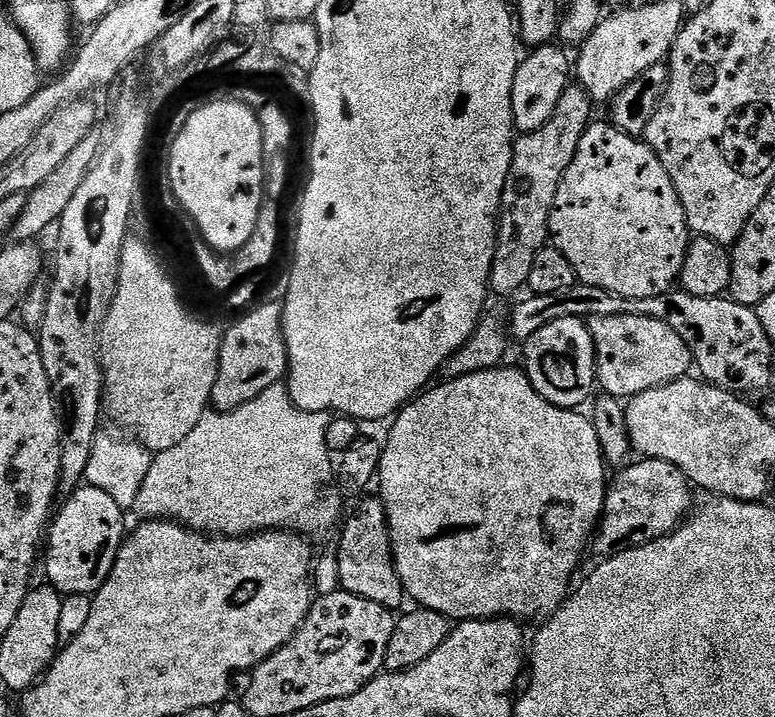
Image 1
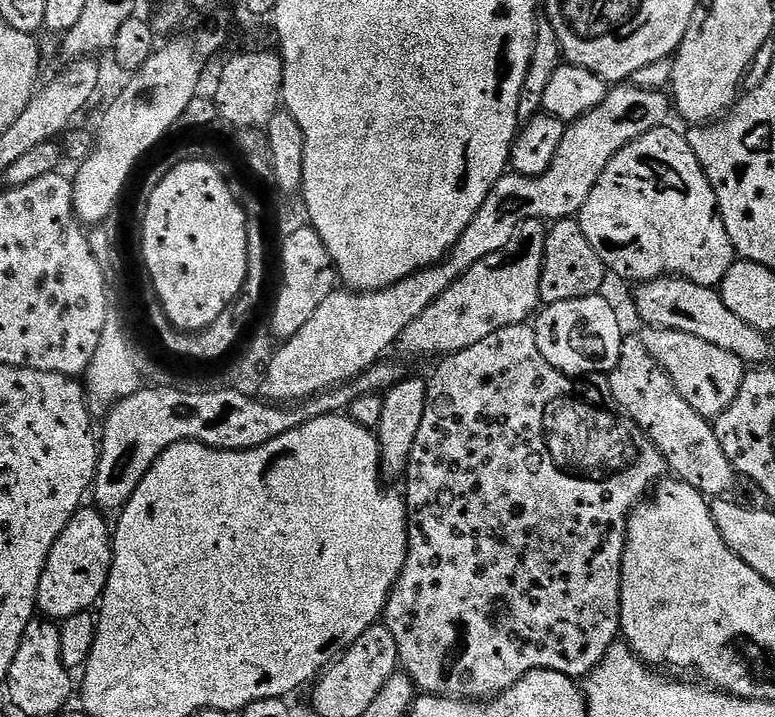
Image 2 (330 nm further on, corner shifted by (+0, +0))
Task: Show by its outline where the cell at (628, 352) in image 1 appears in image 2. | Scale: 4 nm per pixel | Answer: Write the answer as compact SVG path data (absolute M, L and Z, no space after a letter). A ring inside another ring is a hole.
M645 327L642 332L642 339L646 350L654 354L654 362L670 374L674 386L678 386L678 394L698 410L698 414L709 418L721 416L725 410L738 398L738 390L744 381L746 365L738 358L738 354L730 354L730 350L722 350L722 346L714 346L714 342L705 342L702 338L694 338L694 334L682 334L682 330L670 330L669 328Z

